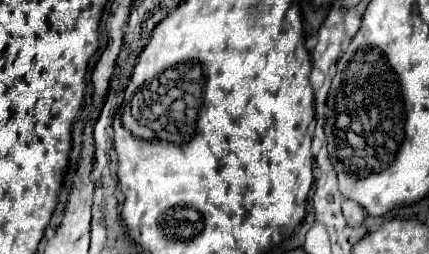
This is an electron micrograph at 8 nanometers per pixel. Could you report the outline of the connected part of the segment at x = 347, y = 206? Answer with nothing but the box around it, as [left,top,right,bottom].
[342,200,366,226]

